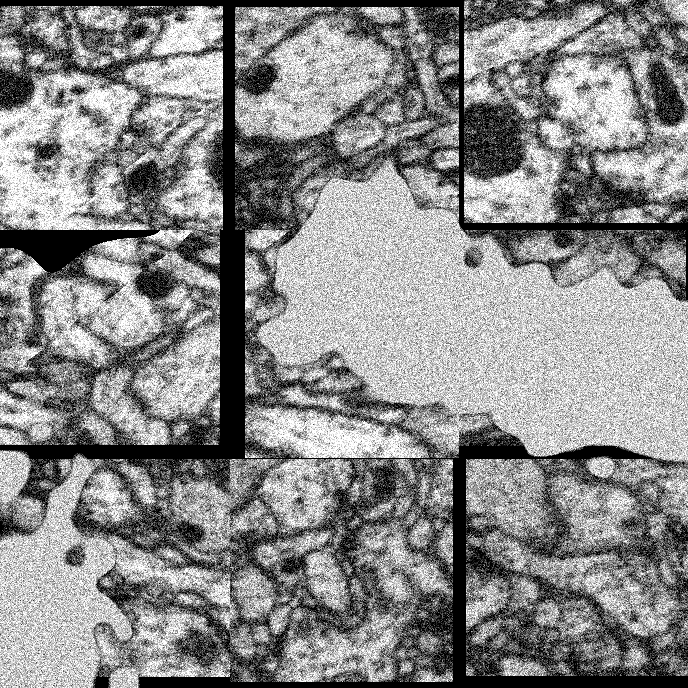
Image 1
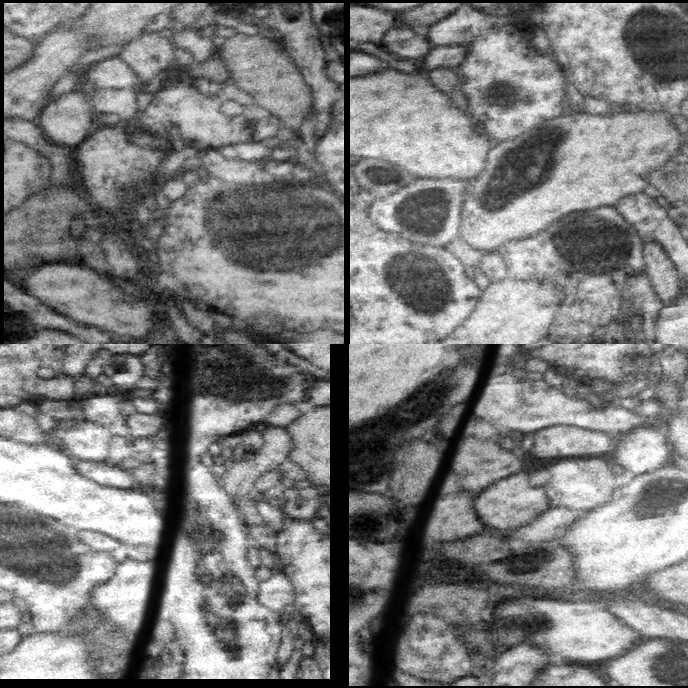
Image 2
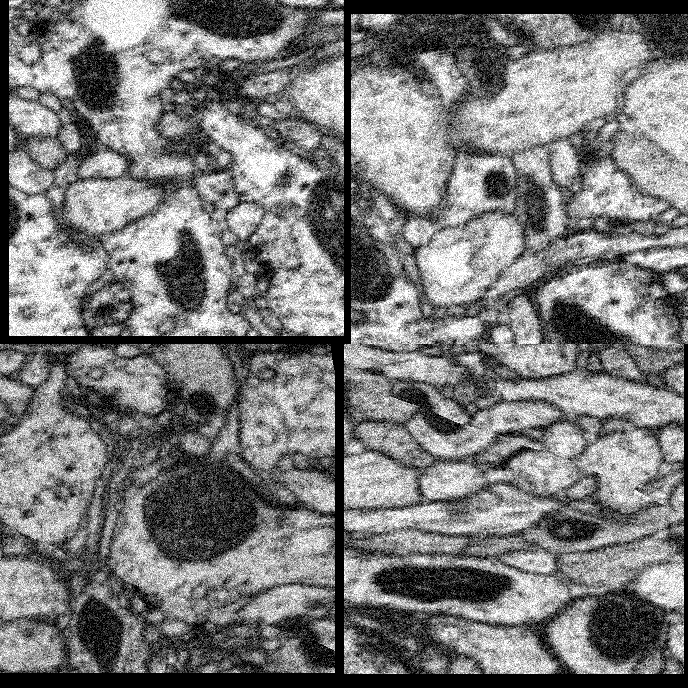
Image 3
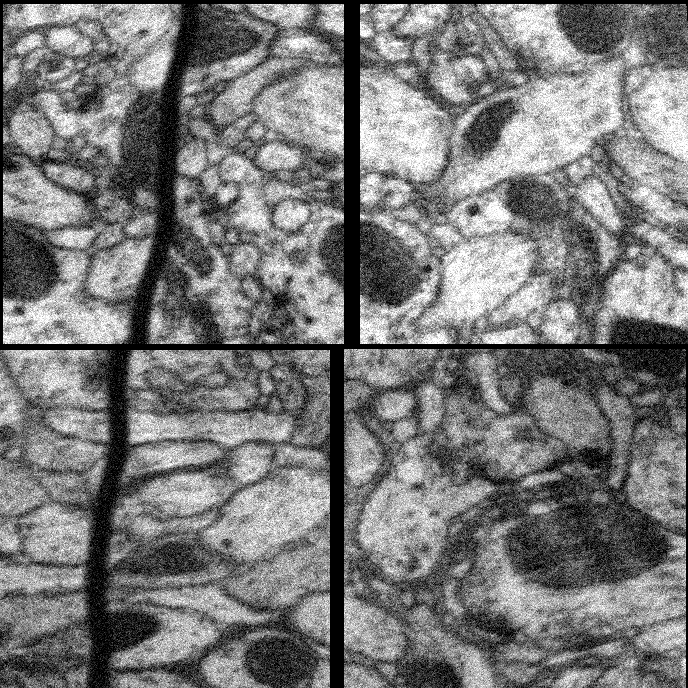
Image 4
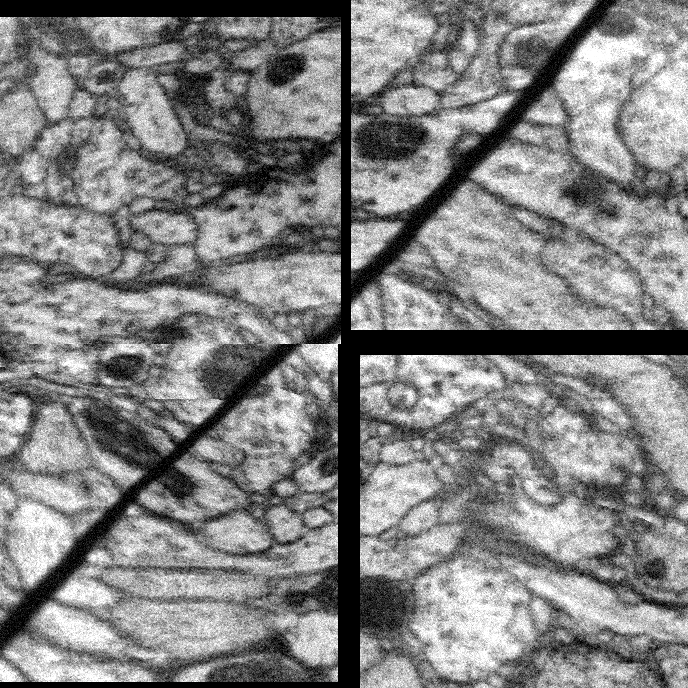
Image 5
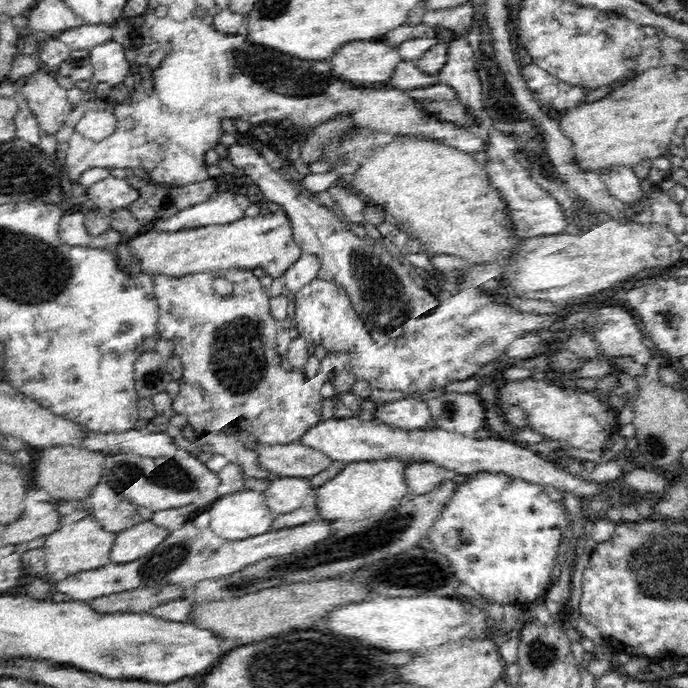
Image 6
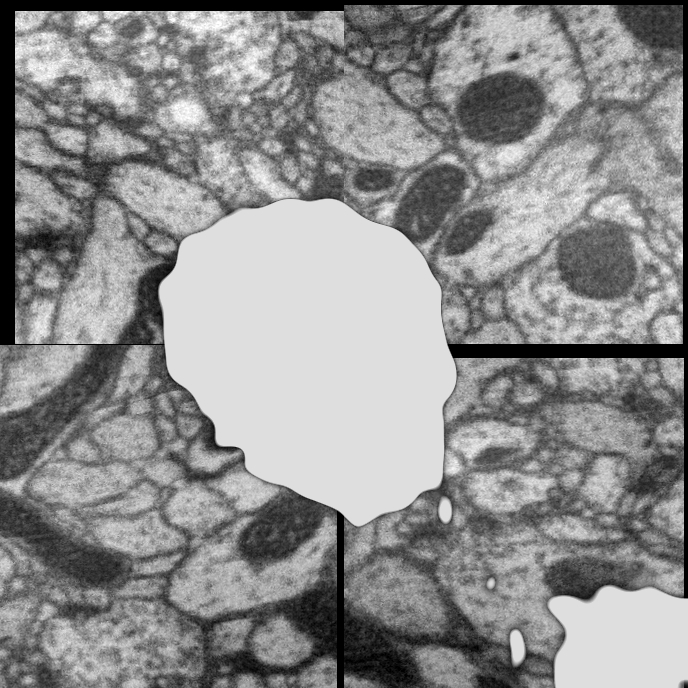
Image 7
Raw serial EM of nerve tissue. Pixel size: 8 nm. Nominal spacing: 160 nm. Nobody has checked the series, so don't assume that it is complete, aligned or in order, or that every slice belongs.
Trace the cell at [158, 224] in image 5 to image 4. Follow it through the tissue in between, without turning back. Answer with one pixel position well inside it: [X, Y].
[74, 178]

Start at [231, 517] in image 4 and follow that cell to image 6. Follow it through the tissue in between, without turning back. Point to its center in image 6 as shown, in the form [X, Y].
[366, 489]

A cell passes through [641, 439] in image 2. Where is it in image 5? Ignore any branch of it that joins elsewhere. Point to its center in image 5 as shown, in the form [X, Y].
[287, 526]

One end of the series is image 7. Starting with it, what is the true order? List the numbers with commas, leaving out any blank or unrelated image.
7, 2, 4, 3, 6, 1, 5

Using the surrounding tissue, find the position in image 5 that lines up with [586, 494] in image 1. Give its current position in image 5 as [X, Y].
[581, 277]

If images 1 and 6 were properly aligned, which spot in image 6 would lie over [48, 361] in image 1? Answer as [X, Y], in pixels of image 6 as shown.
[509, 95]

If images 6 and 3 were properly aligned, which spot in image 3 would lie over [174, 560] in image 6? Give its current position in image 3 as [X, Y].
[486, 507]

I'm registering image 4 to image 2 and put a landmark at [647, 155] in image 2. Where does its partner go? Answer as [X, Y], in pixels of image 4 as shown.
[582, 127]

